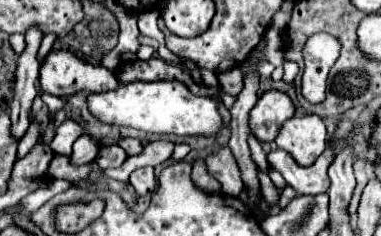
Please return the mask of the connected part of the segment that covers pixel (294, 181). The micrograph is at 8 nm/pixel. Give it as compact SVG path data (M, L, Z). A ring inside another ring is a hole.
M328 147L314 165L310 167L300 167L286 151L282 149L274 149L268 153L268 163L274 171L278 171L286 183L300 195L318 195L318 193L326 193L330 187L330 179L328 179L328 165L334 159L332 149Z

